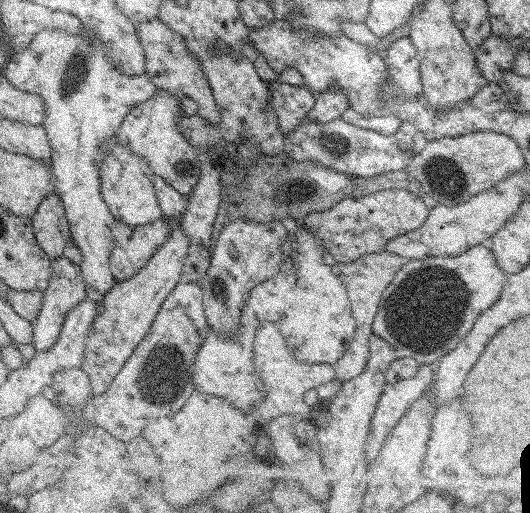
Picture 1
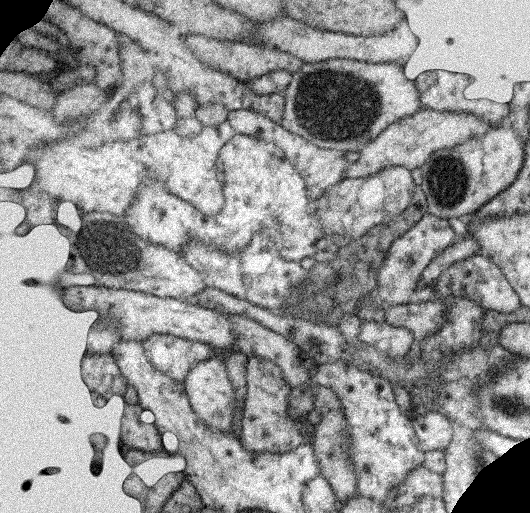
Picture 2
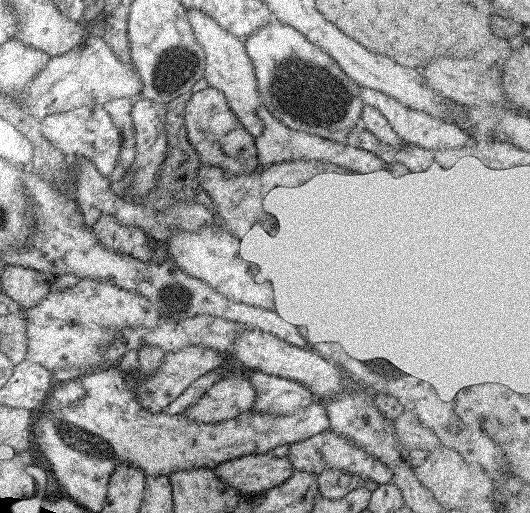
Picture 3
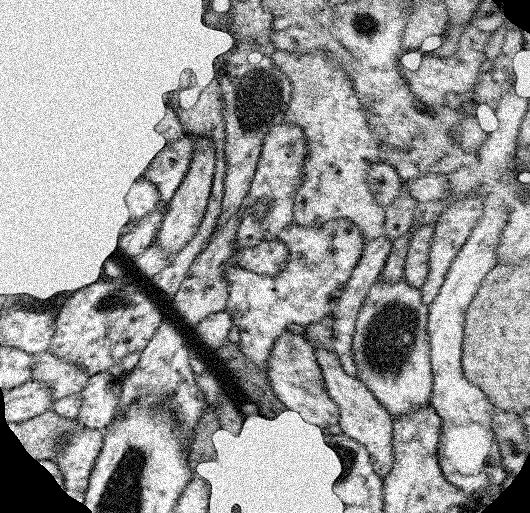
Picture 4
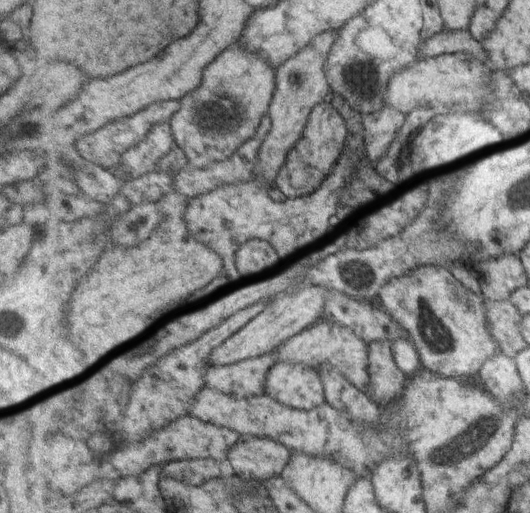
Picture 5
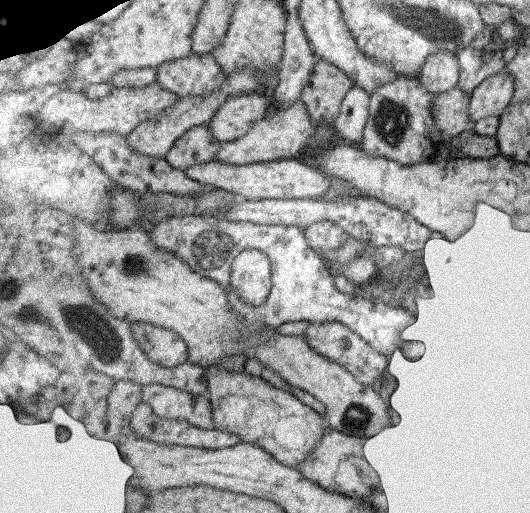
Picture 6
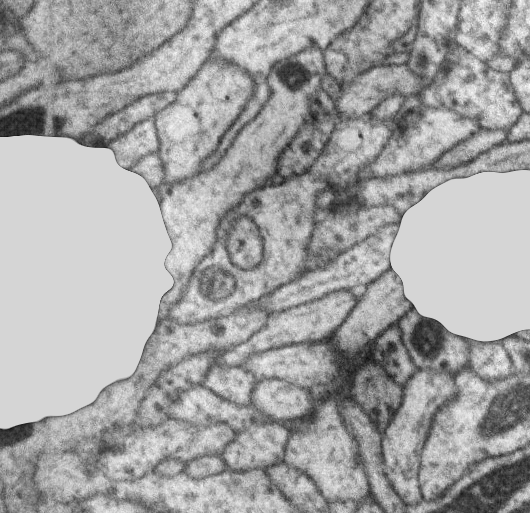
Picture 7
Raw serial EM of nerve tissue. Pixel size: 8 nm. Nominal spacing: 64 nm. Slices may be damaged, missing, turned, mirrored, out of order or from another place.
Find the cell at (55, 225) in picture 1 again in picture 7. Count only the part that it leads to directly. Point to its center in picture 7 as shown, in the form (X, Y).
(261, 446)

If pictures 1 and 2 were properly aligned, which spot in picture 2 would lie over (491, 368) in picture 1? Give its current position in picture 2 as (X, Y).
(341, 16)

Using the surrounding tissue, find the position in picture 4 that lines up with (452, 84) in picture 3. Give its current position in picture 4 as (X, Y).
(511, 242)

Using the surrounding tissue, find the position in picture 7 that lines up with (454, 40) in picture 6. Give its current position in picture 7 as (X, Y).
(517, 392)

